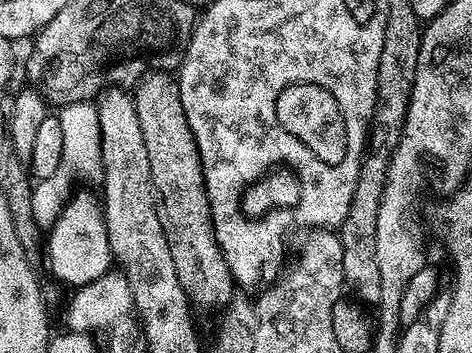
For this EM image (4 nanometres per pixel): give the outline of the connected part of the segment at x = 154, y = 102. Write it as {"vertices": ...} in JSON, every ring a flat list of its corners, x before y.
{"vertices":[[151,71,136,84,132,95,138,124,142,129,142,140,145,141,146,156,149,157,151,183,158,199,158,220,162,224,162,232,166,232,166,244,170,244,170,257,174,259,174,272,178,272,178,284,182,284,189,303,197,311,216,310,224,305,227,307,233,301,231,298,234,279,224,259,222,248,218,248,218,240,214,236,204,173,196,141,189,125,186,124,185,113,182,112,179,81,167,71]]}

